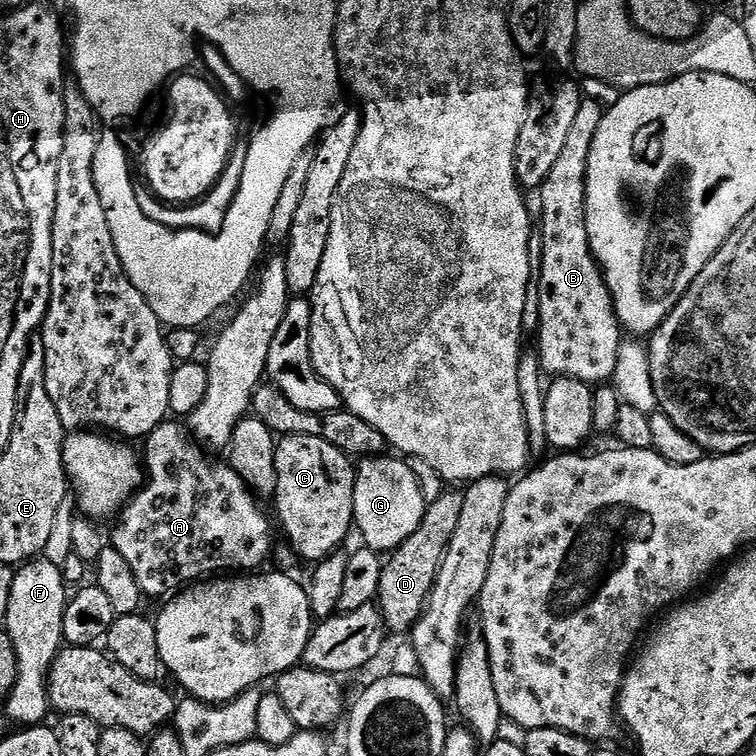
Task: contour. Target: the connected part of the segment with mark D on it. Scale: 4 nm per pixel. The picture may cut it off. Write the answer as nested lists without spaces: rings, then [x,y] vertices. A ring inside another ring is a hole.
[[[463,491],[443,492],[438,499],[429,503],[422,518],[422,526],[418,526],[418,530],[414,530],[414,534],[410,534],[410,538],[406,538],[406,542],[402,542],[402,546],[398,546],[384,560],[378,604],[388,623],[389,633],[411,633],[414,625],[420,621],[420,615],[428,605],[432,587],[438,578],[444,555],[450,546],[450,538],[454,538],[454,530],[458,530],[458,521],[462,519],[463,502]]]

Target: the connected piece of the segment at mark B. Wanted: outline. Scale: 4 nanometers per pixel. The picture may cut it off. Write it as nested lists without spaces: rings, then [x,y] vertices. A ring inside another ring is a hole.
[[[581,99],[578,115],[574,117],[574,127],[569,131],[562,155],[551,168],[546,182],[538,189],[538,238],[542,242],[542,262],[538,269],[541,294],[541,320],[538,329],[540,366],[545,373],[553,372],[553,377],[569,376],[570,379],[581,380],[589,386],[600,386],[612,380],[618,366],[618,350],[622,339],[622,325],[616,316],[616,307],[604,281],[604,273],[600,270],[596,255],[592,253],[590,234],[586,230],[586,170],[590,146],[594,146],[594,134],[598,134],[598,126],[602,126],[605,111],[605,105],[599,104],[597,100]]]

